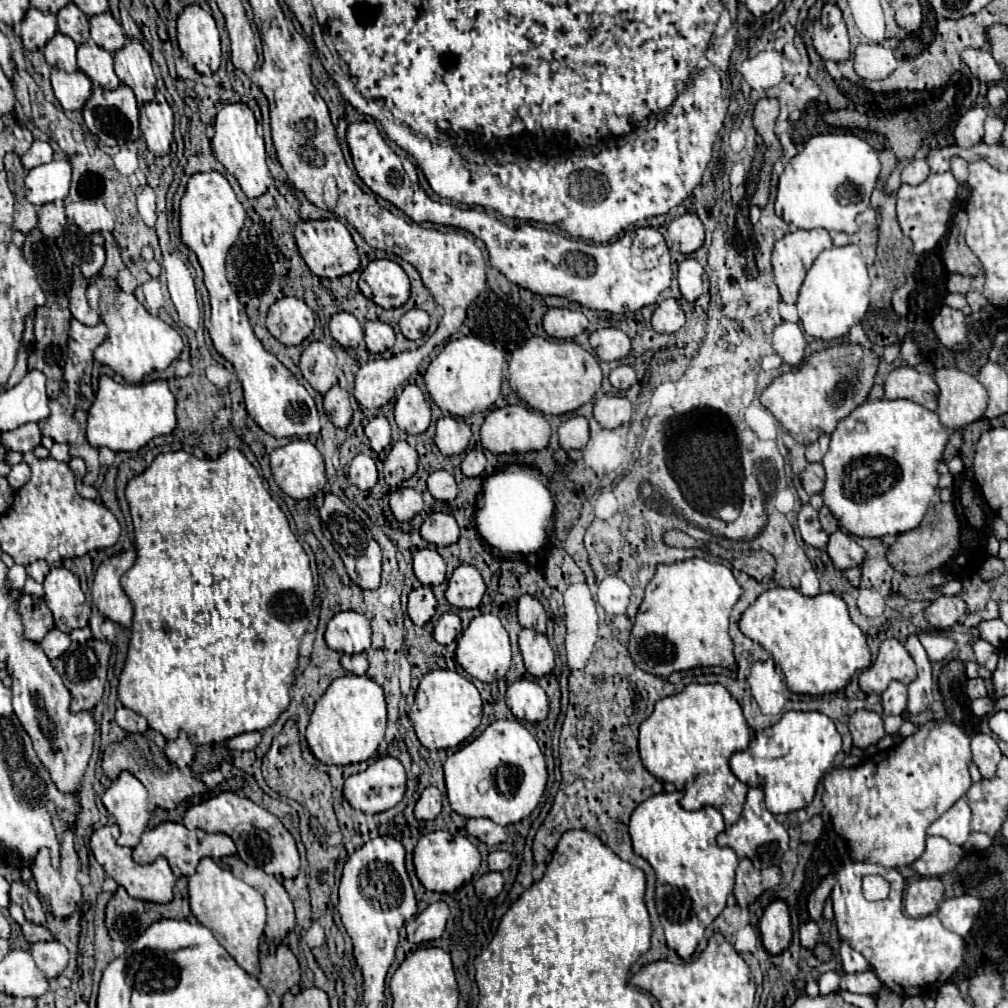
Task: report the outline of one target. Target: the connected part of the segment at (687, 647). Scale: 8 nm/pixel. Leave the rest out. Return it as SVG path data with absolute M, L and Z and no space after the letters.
M702 558L658 564L632 628L632 644L644 660L640 666L656 676L696 666L736 670L732 640L728 636L728 616L740 594L740 584L724 564L712 564Z

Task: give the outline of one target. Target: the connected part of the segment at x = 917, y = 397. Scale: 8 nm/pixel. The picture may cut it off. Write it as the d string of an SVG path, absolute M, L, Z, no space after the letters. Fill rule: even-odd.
M900 366L892 370L886 378L884 390L888 400L906 398L924 406L926 410L936 410L938 386L934 378L930 374L920 374L910 366Z

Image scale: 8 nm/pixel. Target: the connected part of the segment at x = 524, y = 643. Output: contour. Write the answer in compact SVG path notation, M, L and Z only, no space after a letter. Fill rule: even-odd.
M522 628L518 644L524 656L524 666L532 676L540 678L554 670L554 650L544 634L536 634L536 630L530 628Z

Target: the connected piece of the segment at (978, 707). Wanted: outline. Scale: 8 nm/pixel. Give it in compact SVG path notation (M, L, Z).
M989 697L980 698L980 700L976 698L976 700L972 702L972 710L974 710L976 716L992 714L992 712L994 712L994 700L990 700Z

